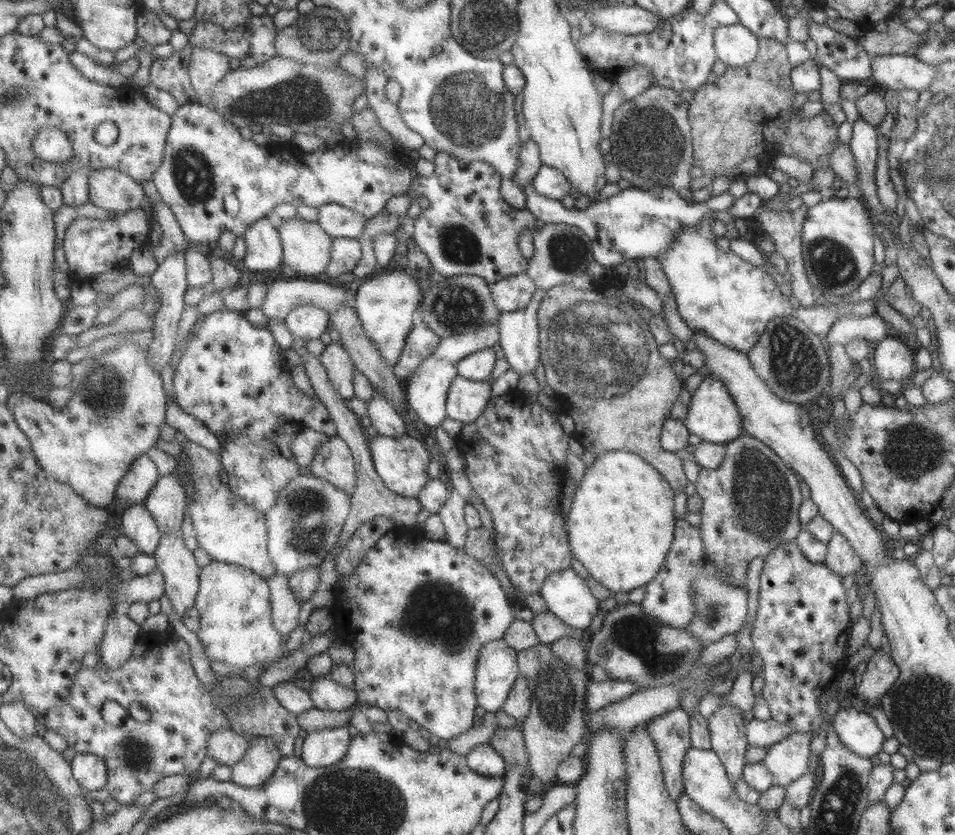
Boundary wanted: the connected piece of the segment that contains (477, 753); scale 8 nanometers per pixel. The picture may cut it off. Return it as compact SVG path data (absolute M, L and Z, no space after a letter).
M484 743L474 748L468 755L469 765L478 774L492 778L500 778L507 775L510 763L504 758L497 748L491 743Z

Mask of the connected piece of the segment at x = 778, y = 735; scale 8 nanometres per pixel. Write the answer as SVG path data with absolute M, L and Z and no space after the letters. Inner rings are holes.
M748 716L746 720L746 738L750 745L768 749L794 732L794 727L783 725L772 718L760 720Z

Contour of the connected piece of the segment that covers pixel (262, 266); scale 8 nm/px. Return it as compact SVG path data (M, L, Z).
M269 216L256 221L245 238L248 251L244 262L250 270L266 272L286 265L285 242L281 230Z

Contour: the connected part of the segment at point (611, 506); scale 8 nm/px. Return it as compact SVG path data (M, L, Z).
M616 450L596 456L596 462L586 470L580 484L582 486L576 494L568 518L573 553L590 576L613 594L645 586L664 566L666 554L674 542L677 522L674 517L675 492L669 482L640 455Z

